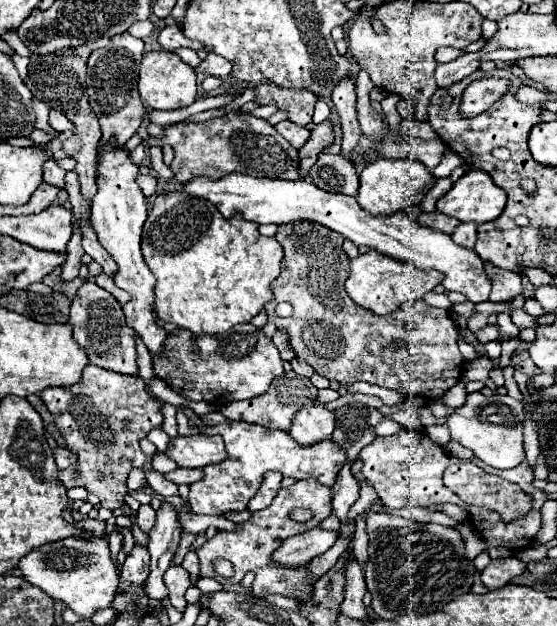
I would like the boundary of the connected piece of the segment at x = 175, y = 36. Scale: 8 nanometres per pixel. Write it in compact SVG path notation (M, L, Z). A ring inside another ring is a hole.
M165 26L159 34L159 44L165 50L177 50L177 48L191 48L191 50L201 50L203 44L197 40L189 40L183 36L179 26Z

